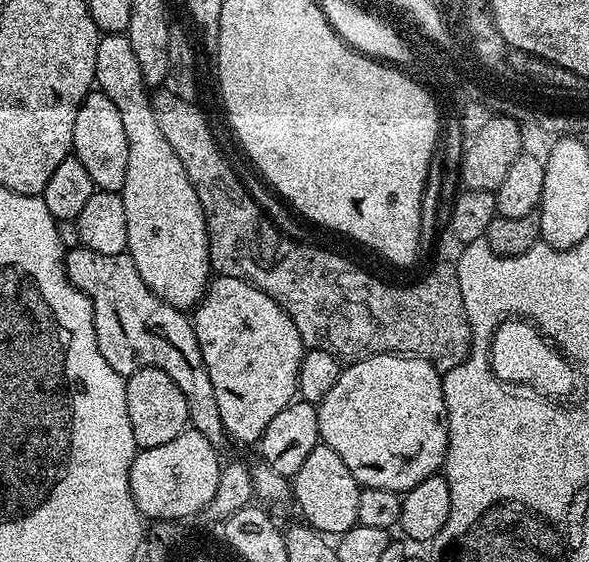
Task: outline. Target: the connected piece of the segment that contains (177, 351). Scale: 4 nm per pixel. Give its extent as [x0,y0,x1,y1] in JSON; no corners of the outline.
[65,248,225,448]

